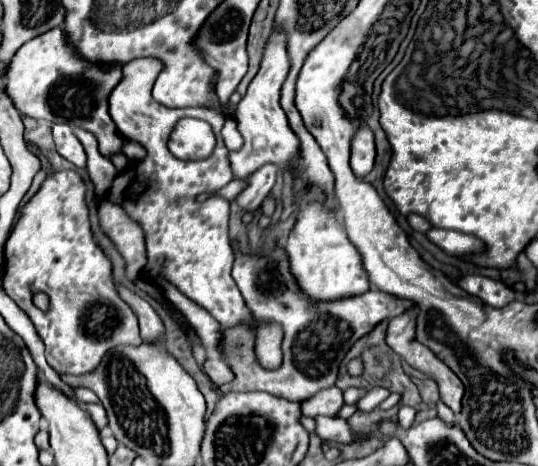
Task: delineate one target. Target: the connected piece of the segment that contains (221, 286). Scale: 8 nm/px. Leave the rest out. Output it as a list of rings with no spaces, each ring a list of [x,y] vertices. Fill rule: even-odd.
[[[136,58],[124,66],[124,78],[114,88],[110,96],[110,116],[116,122],[118,132],[128,138],[140,142],[148,154],[128,172],[116,176],[108,190],[108,202],[120,204],[126,214],[138,222],[144,230],[146,240],[146,256],[148,264],[144,268],[146,280],[162,278],[176,286],[186,298],[196,302],[198,306],[206,308],[222,328],[234,326],[250,326],[254,330],[254,352],[256,360],[266,370],[276,370],[282,364],[282,326],[268,320],[254,320],[250,308],[242,300],[240,290],[236,288],[230,272],[232,272],[232,248],[228,238],[228,220],[230,220],[230,202],[216,192],[224,188],[232,180],[228,148],[222,140],[222,126],[226,118],[210,106],[196,106],[196,108],[166,108],[160,106],[152,98],[152,84],[162,72],[164,64],[158,58]],[[196,116],[206,120],[218,144],[214,154],[206,160],[178,160],[168,150],[168,138],[174,124],[180,118]],[[152,162],[152,164],[144,164]],[[136,174],[136,180],[132,178]],[[202,192],[210,192],[212,196],[204,202],[196,202],[196,196]]]

